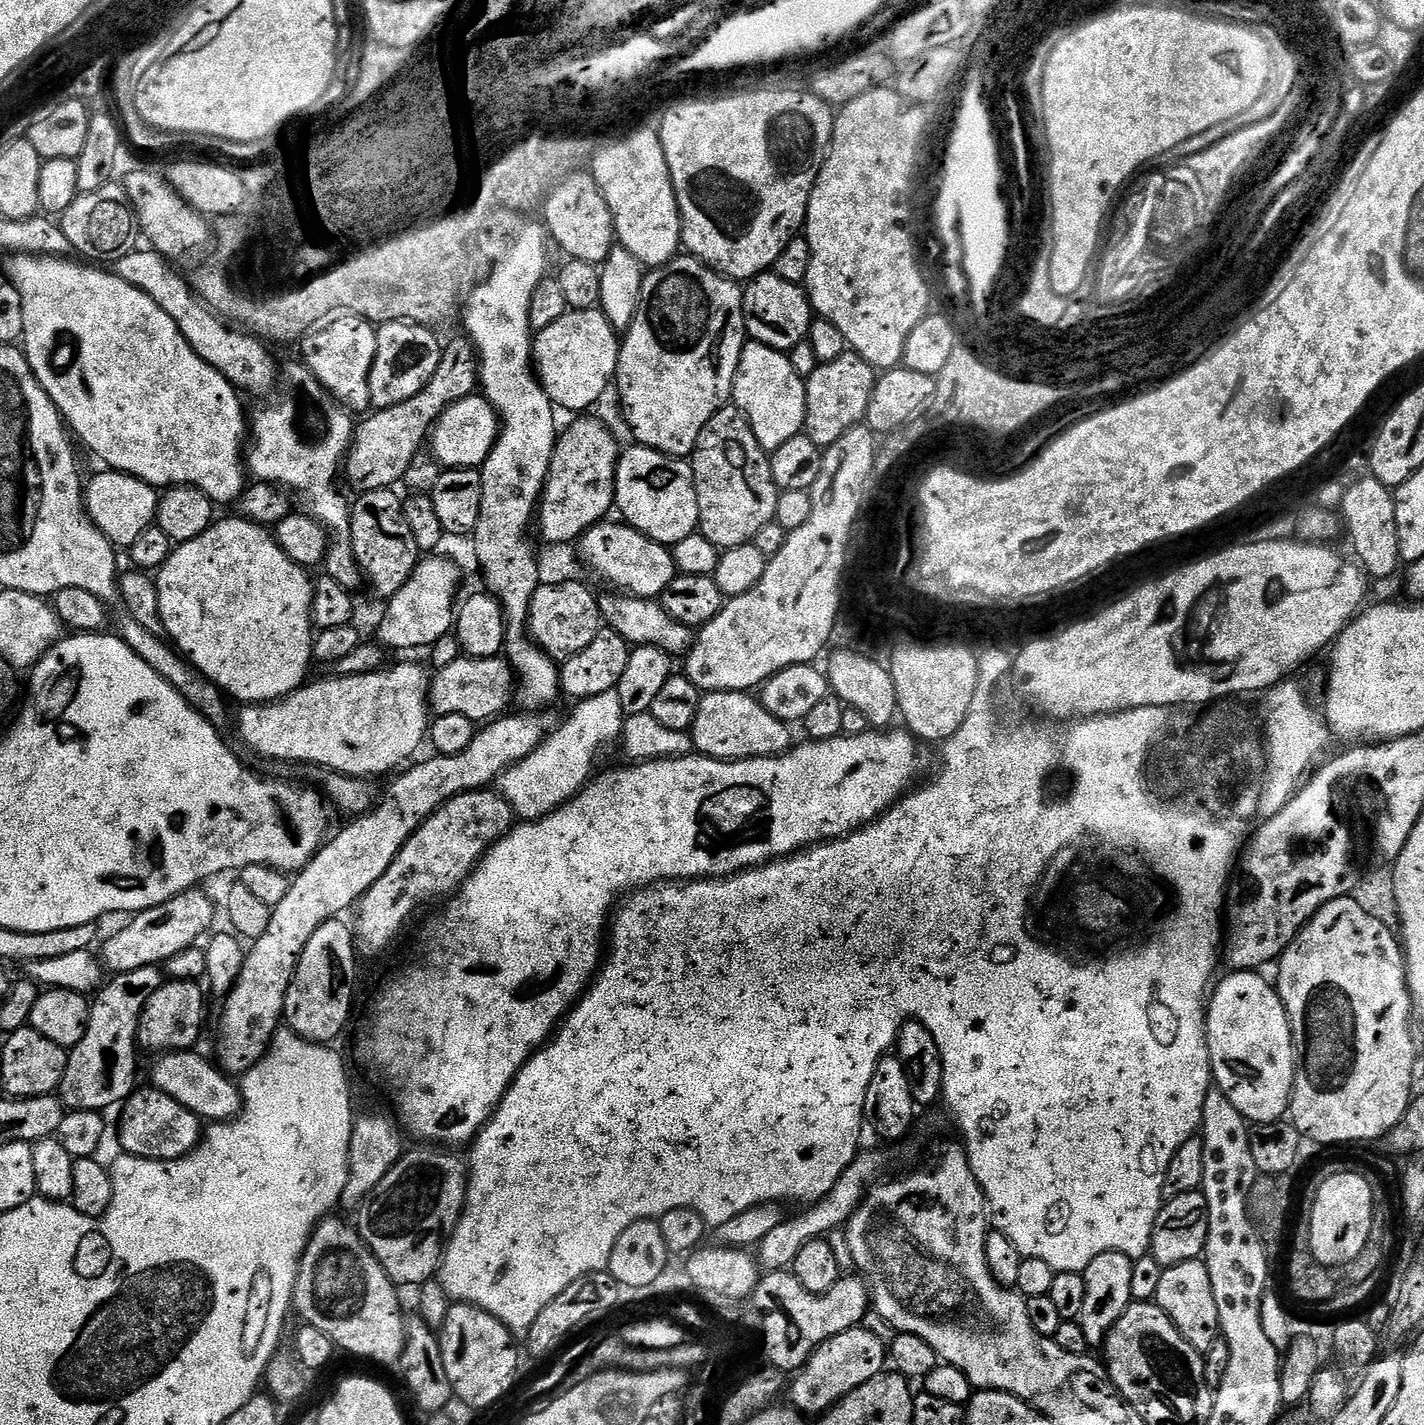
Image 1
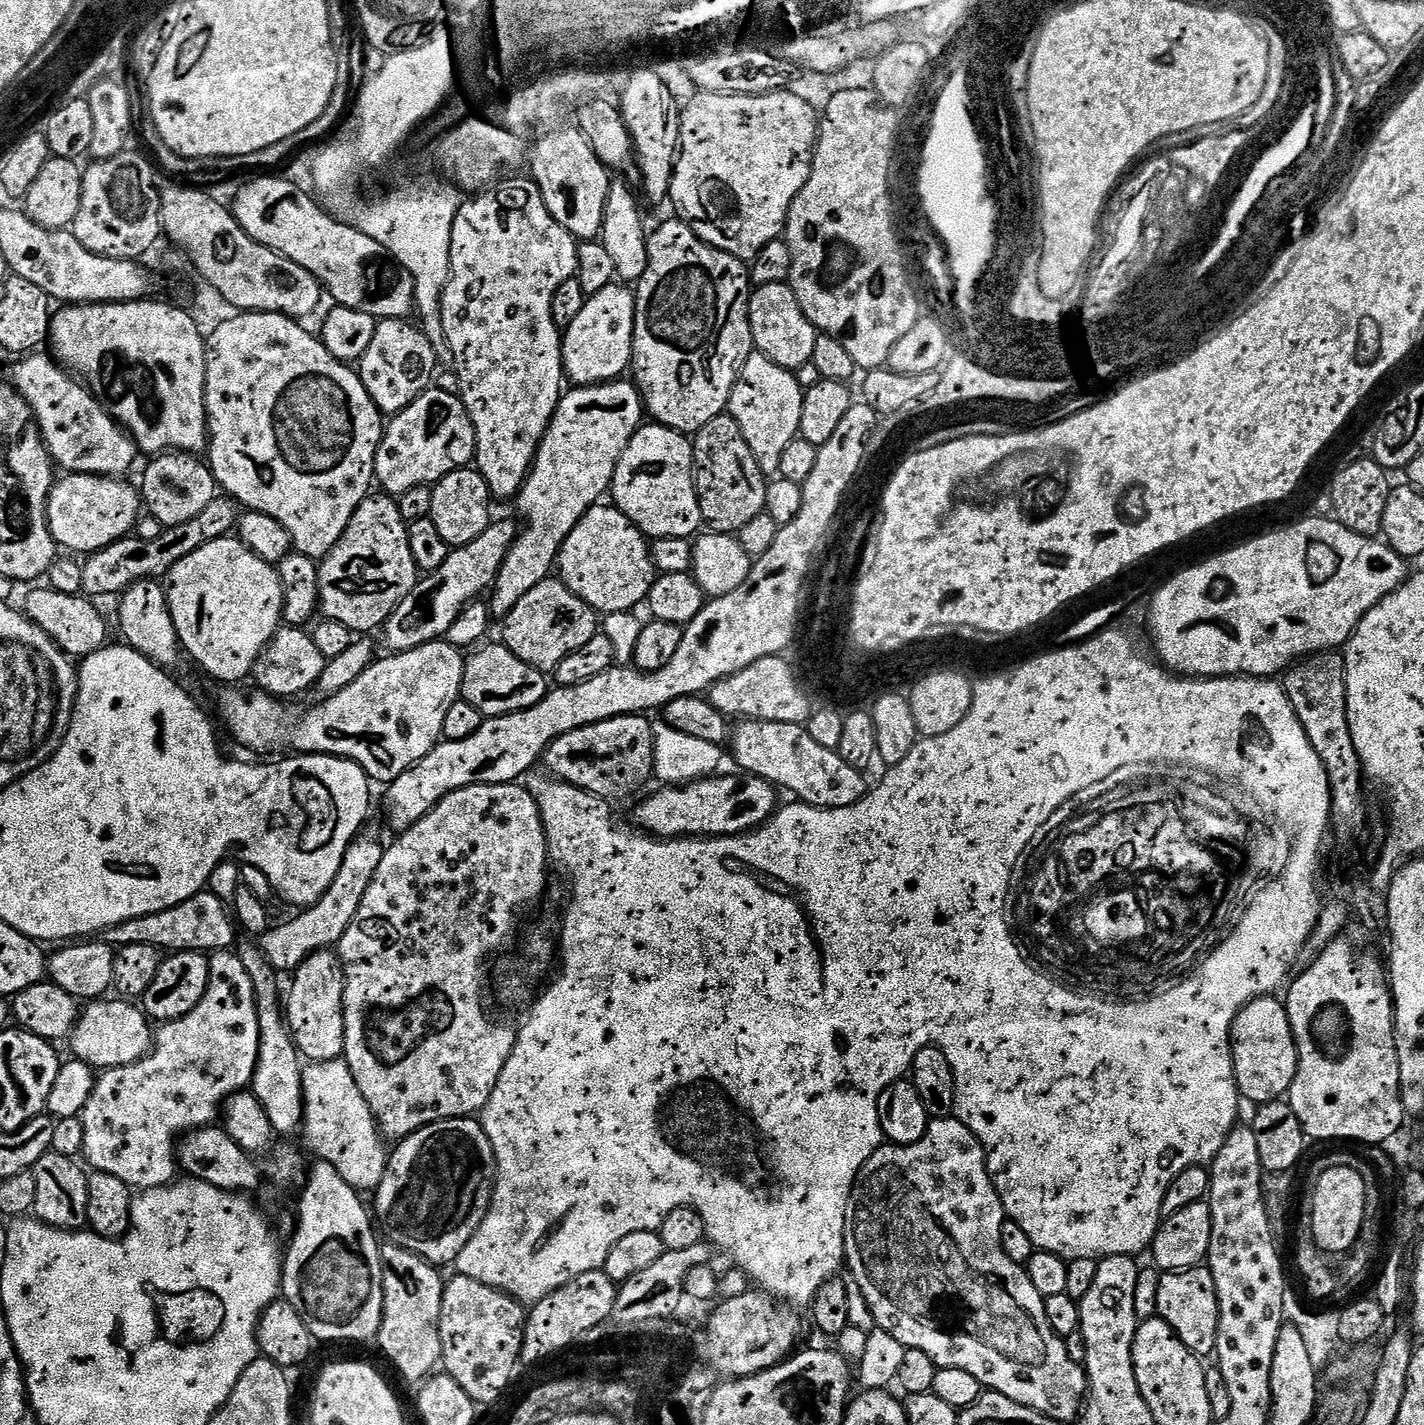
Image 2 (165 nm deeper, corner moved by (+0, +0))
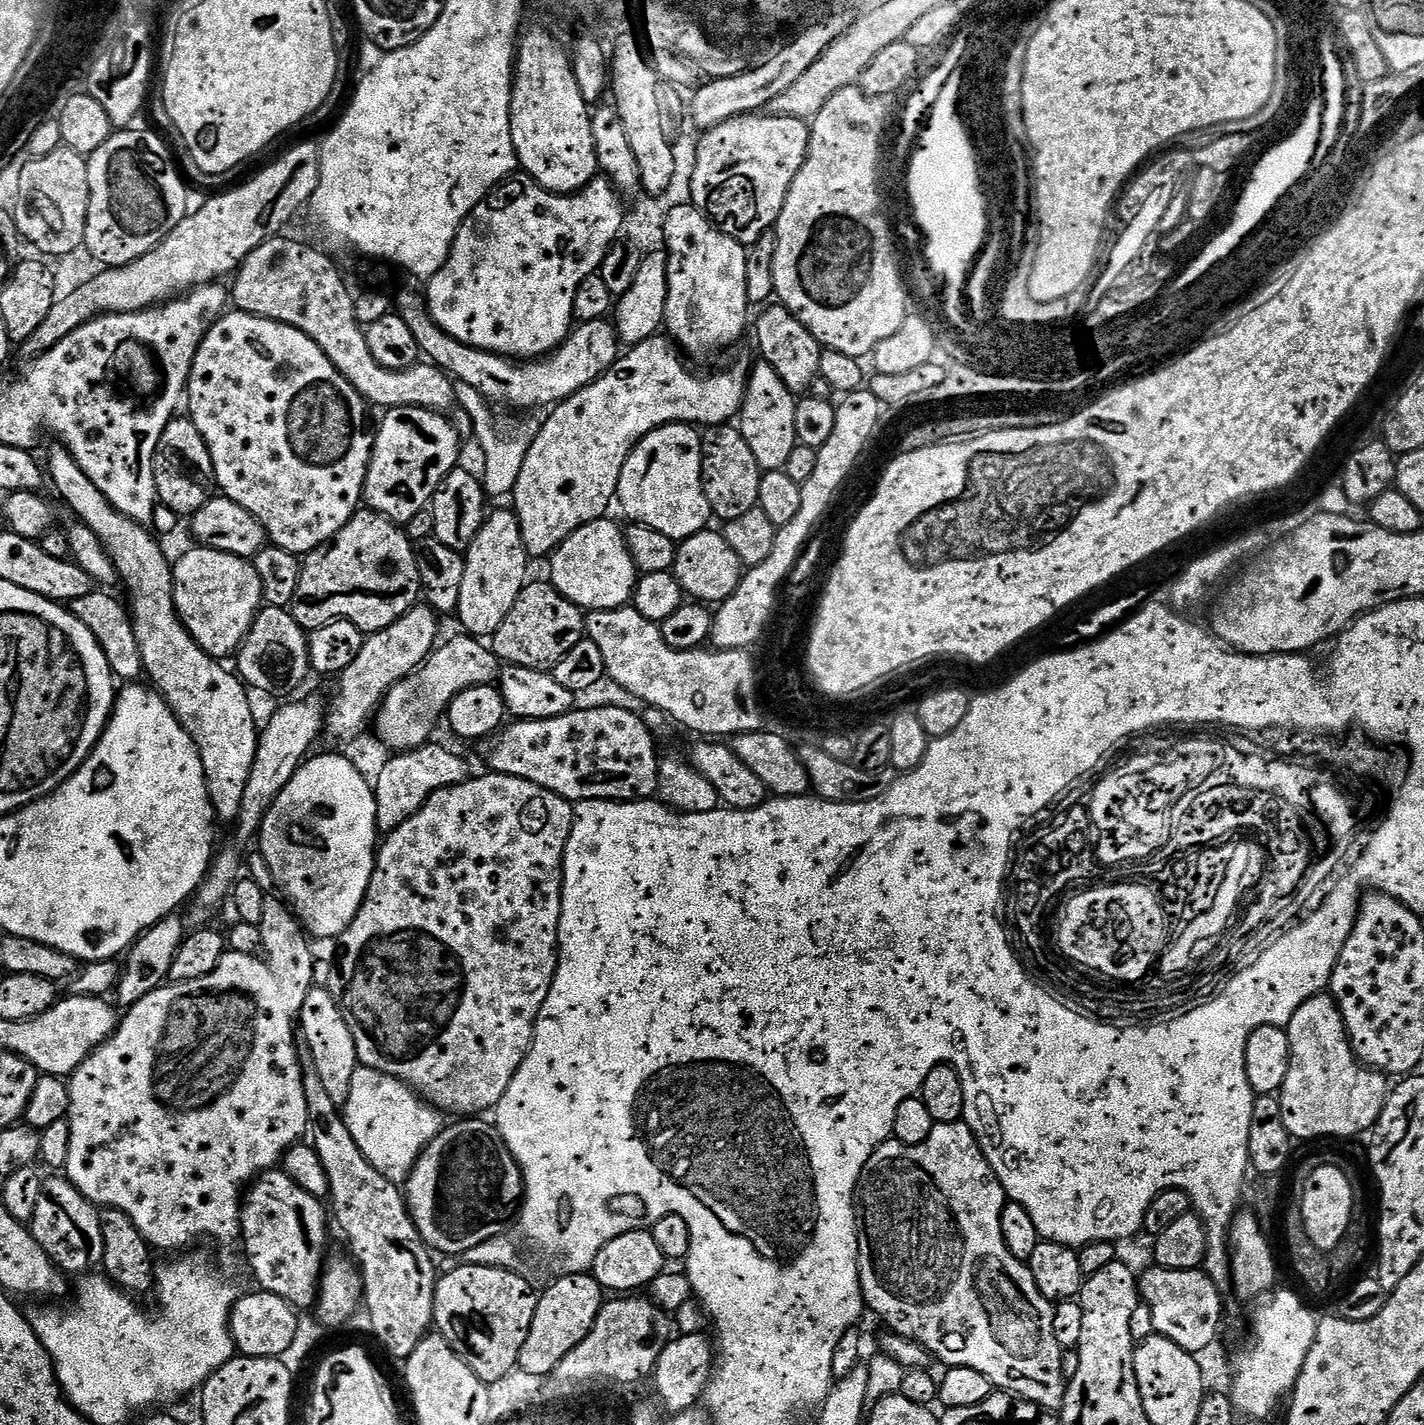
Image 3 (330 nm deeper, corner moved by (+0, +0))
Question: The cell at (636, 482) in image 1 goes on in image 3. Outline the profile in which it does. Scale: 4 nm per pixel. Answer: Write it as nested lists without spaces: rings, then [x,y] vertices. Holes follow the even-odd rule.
[[[664,424],[660,428],[655,428],[648,436],[644,436],[636,449],[626,458],[626,466],[622,466],[616,491],[618,504],[624,507],[629,521],[658,530],[658,534],[666,534],[677,542],[705,531],[709,527],[708,520],[713,519],[713,514],[710,502],[704,493],[703,453],[701,433],[691,424]]]

